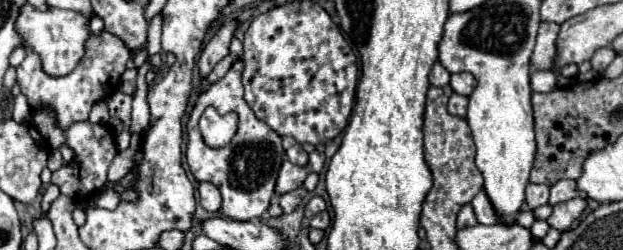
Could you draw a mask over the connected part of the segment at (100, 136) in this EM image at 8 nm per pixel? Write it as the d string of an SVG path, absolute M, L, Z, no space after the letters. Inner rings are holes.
M76 122L76 126L70 126L66 130L66 146L74 150L74 158L70 164L52 172L50 184L56 184L60 188L60 194L70 196L74 202L88 202L88 196L98 194L106 184L108 166L118 152L114 146L114 136L104 124Z

